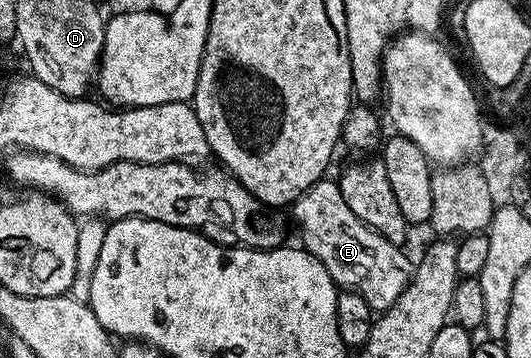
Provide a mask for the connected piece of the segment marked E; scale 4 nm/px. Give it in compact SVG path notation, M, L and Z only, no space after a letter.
M324 177L318 183L313 183L294 202L293 211L294 219L298 222L298 231L302 234L301 246L309 255L316 257L320 261L320 265L324 265L324 269L328 269L332 281L339 288L355 291L356 294L362 295L364 301L368 301L370 310L375 313L389 309L396 301L396 297L400 297L400 293L404 293L411 277L414 276L415 264L412 259L410 263L409 257L402 252L403 248L399 244L380 237L380 233L376 233L368 225L364 225L364 221L360 221L360 217L356 217L356 213L352 213L352 209L348 209L348 204L344 201L344 193L340 193L337 182L333 178Z

